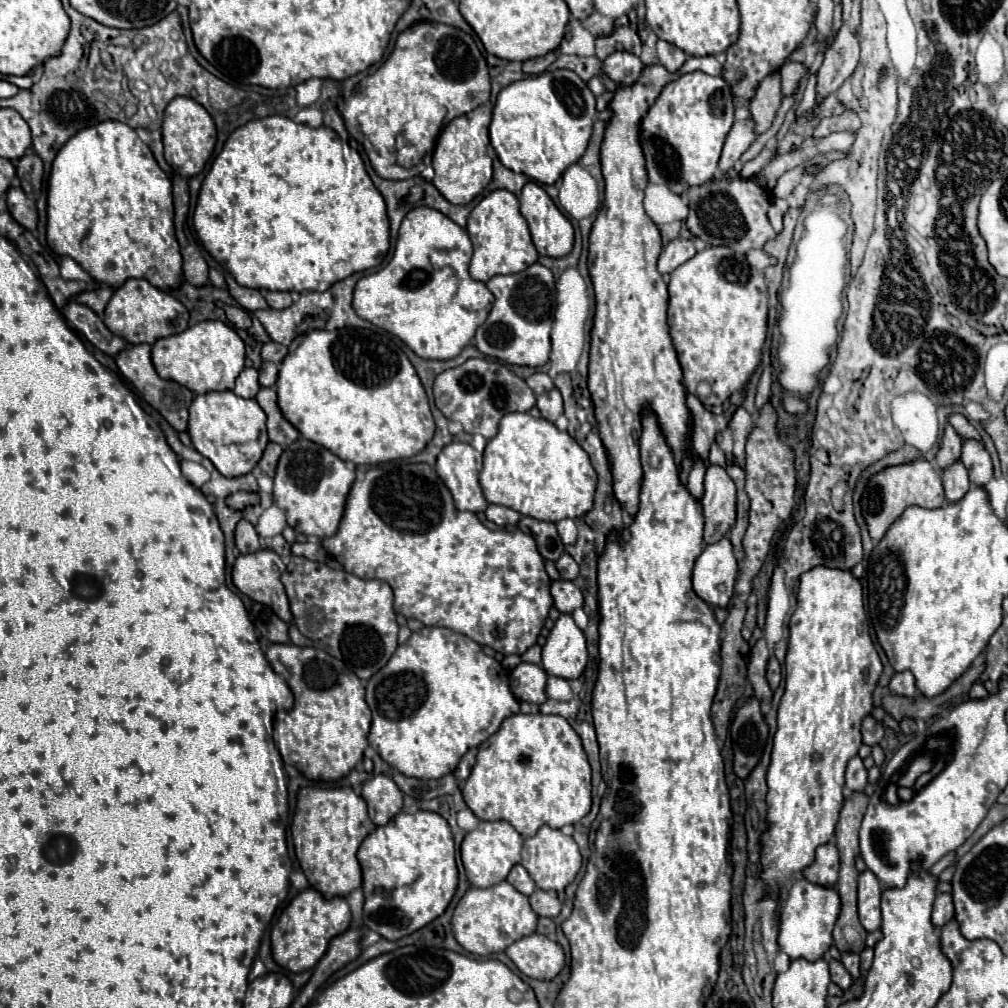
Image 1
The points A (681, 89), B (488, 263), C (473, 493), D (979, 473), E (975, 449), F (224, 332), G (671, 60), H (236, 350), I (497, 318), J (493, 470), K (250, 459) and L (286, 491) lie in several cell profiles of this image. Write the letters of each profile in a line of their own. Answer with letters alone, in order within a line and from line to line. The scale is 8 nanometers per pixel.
A
B
C
D E
F H
G
I
J
K
L

